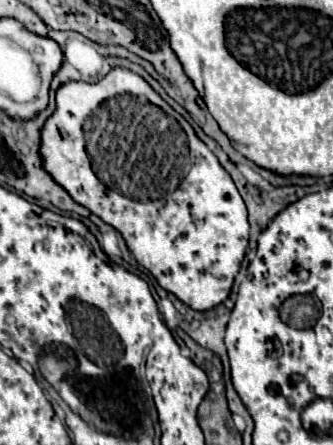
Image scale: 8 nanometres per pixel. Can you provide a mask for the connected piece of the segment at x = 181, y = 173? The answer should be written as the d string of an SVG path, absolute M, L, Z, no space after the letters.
M113 68L103 80L97 84L85 84L85 82L67 82L57 90L57 112L47 120L45 128L41 130L43 148L41 156L45 160L45 170L55 178L57 184L61 184L69 196L79 202L81 206L89 208L95 216L99 216L103 222L111 224L115 230L119 230L135 256L135 260L147 268L159 282L159 286L171 294L175 294L183 304L187 304L193 310L211 310L219 304L223 304L231 292L233 280L241 268L241 262L247 252L249 244L249 222L247 222L247 208L243 198L239 196L231 176L225 172L225 168L219 164L215 154L195 136L193 128L187 120L183 120L175 110L171 110L159 94L139 76L125 68Z

